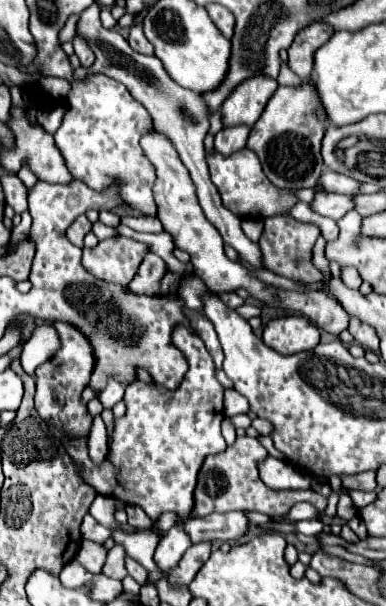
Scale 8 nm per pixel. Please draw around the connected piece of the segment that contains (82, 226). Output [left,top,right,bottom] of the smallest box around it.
[67,215,91,247]

